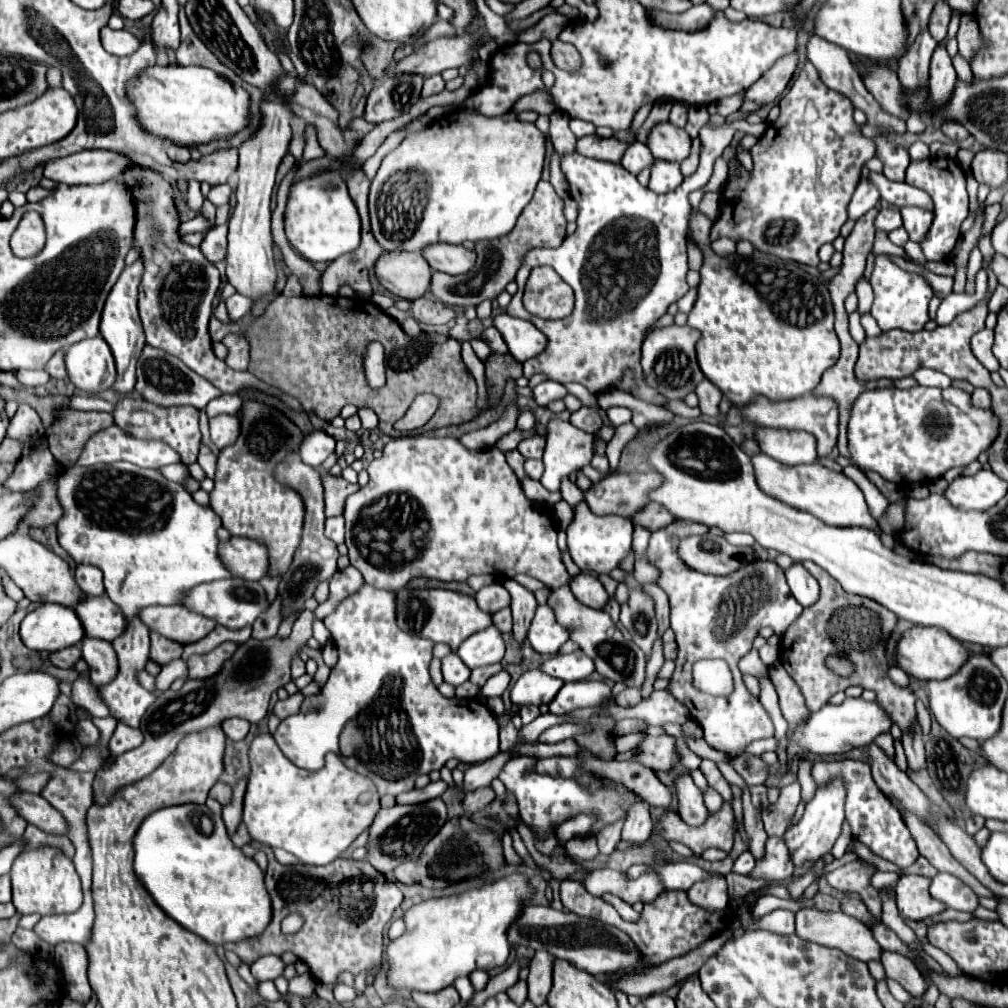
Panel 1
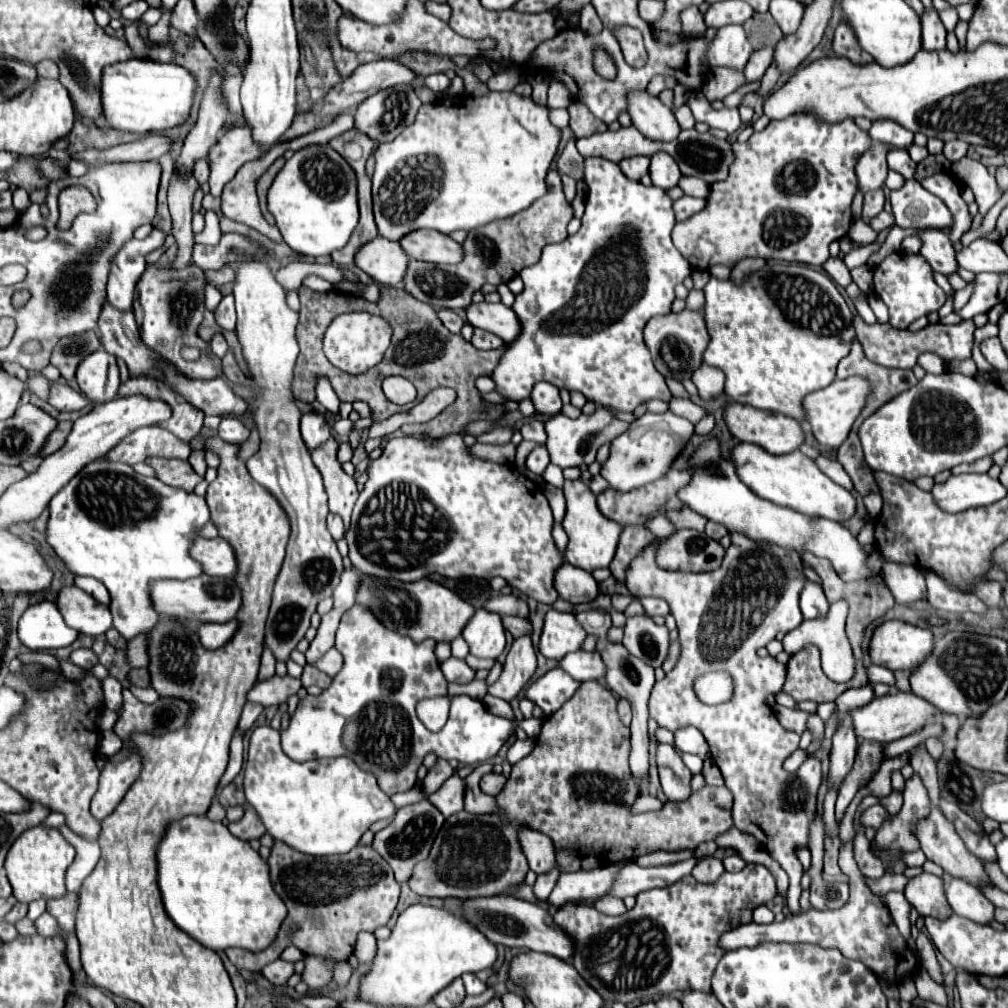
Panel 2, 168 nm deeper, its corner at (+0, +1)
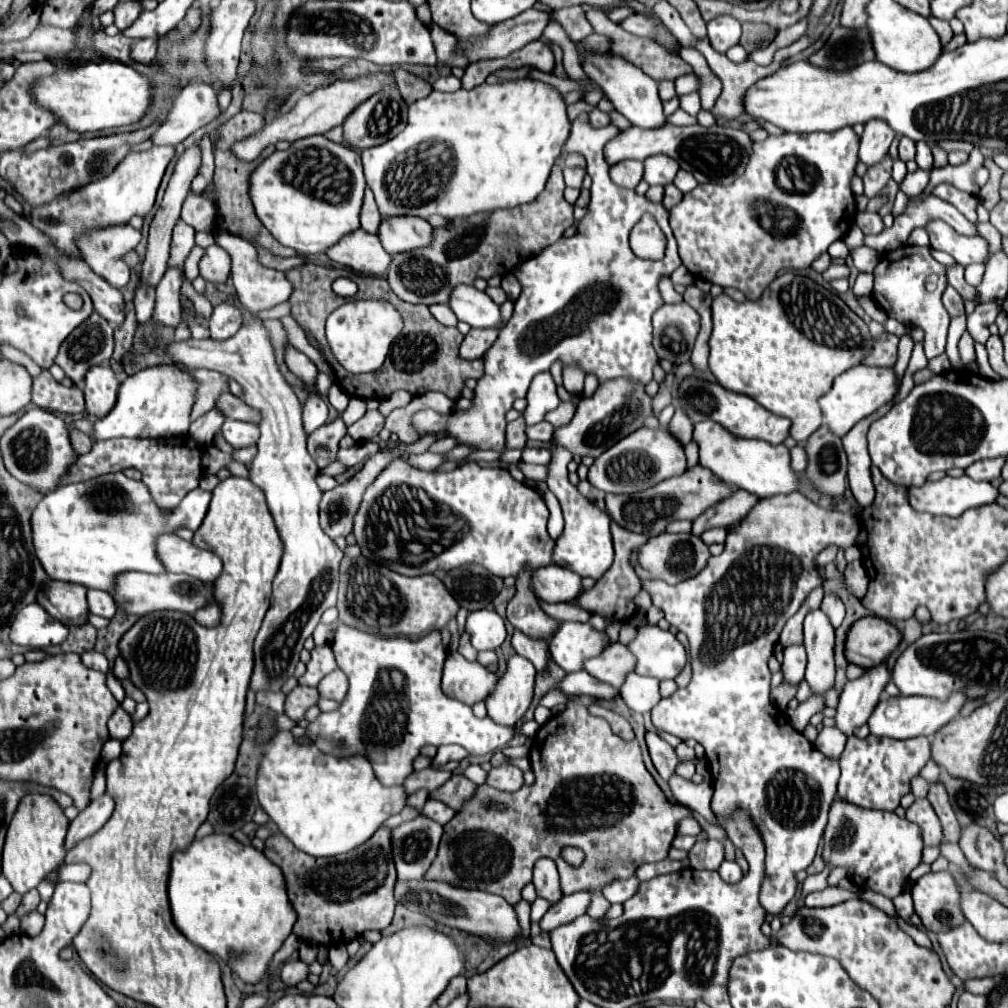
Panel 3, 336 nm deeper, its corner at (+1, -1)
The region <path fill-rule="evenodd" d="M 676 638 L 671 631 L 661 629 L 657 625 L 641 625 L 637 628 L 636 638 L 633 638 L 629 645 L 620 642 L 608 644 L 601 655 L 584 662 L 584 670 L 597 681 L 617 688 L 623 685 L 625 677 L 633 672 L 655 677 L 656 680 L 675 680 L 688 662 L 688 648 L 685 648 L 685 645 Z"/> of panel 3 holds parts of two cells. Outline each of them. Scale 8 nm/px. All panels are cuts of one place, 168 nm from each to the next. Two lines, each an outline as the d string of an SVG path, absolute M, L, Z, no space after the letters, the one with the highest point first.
M647 624L637 628L628 649L636 656L635 673L656 680L676 679L688 662L688 648L671 631Z
M610 643L607 649L593 659L584 662L584 670L597 681L619 688L625 677L635 672L636 656L623 643Z

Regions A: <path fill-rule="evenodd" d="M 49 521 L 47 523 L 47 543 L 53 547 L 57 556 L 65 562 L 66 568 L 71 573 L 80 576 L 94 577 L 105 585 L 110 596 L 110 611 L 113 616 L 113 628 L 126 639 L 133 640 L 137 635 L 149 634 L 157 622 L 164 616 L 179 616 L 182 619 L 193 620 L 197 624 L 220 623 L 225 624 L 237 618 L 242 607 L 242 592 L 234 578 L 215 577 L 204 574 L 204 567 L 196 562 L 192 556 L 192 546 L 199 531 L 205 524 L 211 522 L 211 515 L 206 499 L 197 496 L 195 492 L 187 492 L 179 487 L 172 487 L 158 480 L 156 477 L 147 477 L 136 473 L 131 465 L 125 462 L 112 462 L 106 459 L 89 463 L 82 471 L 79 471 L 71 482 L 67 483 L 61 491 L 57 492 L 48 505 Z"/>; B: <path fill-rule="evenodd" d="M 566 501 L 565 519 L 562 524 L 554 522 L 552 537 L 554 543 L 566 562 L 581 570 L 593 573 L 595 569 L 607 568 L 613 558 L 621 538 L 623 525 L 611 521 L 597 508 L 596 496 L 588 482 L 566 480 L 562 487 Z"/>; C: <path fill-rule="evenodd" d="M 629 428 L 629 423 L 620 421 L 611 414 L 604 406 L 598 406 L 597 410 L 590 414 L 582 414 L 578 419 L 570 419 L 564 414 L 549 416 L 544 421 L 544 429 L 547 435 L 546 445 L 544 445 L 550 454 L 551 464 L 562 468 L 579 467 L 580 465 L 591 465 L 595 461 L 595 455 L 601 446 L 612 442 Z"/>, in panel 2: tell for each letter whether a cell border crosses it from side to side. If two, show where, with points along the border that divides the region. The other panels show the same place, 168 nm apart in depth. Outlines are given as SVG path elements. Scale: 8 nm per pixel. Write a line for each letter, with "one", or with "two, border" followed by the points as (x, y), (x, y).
A: two, border (204, 574), (188, 579), (160, 578), (150, 585), (149, 598), (154, 610), (162, 617)
B: two, border (562, 524), (562, 529), (567, 535), (563, 557)
C: one

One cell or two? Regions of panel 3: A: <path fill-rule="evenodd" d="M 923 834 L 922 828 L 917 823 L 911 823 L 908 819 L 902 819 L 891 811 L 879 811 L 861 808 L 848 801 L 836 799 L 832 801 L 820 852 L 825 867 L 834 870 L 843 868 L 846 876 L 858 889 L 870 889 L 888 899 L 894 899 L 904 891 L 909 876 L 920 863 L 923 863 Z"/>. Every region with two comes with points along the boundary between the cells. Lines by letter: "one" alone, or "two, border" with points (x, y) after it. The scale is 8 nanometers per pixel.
A: one

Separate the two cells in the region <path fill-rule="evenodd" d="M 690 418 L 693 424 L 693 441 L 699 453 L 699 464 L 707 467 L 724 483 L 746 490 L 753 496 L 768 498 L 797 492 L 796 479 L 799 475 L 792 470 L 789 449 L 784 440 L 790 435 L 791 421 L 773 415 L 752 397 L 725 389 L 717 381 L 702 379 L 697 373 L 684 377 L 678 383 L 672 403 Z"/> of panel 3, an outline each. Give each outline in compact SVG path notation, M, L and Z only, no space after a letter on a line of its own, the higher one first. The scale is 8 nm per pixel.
M697 373L684 377L678 383L671 404L686 413L692 424L712 420L734 433L734 436L760 439L769 441L769 444L778 445L790 435L791 421L773 415L752 397L725 389L717 381L702 379Z
M712 420L693 424L693 441L699 453L699 464L707 467L724 483L746 490L753 496L768 498L797 492L799 475L792 470L789 449L784 442L774 445L769 441L734 436L734 433Z

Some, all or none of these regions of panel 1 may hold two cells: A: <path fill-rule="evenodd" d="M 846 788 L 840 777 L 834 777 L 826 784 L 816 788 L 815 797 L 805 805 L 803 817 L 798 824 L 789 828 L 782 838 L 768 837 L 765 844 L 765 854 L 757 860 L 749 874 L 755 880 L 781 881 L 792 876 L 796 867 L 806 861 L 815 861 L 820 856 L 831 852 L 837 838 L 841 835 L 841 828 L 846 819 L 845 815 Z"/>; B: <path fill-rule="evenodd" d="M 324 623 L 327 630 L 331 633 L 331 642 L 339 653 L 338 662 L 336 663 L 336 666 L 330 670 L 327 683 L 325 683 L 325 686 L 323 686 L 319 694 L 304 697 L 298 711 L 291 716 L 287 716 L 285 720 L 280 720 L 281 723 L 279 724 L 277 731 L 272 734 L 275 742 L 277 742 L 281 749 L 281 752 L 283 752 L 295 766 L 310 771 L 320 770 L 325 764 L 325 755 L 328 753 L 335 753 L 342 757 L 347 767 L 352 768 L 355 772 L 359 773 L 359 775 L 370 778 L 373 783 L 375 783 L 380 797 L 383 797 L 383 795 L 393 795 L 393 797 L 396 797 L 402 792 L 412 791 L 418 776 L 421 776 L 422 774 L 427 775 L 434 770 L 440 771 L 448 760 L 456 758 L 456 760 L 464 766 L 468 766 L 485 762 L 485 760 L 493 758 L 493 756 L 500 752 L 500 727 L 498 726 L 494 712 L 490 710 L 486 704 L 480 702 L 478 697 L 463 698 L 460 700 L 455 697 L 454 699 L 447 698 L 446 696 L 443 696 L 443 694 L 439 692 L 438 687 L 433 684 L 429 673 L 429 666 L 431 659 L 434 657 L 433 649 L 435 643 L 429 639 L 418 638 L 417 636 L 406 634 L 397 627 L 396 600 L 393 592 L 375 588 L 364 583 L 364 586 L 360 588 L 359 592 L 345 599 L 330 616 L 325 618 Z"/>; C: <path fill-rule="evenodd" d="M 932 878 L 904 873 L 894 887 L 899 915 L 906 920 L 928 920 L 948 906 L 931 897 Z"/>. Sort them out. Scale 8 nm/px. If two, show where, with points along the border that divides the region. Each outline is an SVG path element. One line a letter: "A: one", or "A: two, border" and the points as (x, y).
A: two, border (782, 837), (789, 852), (795, 867)
B: one
C: one

